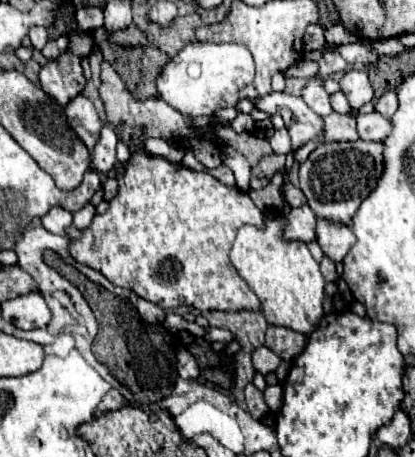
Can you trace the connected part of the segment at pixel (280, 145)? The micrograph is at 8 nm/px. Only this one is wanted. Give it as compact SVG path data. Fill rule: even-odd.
M276 130L276 132L270 136L270 144L272 144L272 148L274 148L276 154L288 154L288 152L290 152L288 132L286 132L286 130Z

